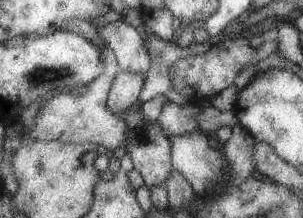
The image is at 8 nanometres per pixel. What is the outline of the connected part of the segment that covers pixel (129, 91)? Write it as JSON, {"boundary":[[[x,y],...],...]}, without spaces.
{"boundary":[[[142,72],[119,74],[108,100],[112,112],[121,116],[128,108],[133,108],[140,103],[146,79],[147,75]]]}

